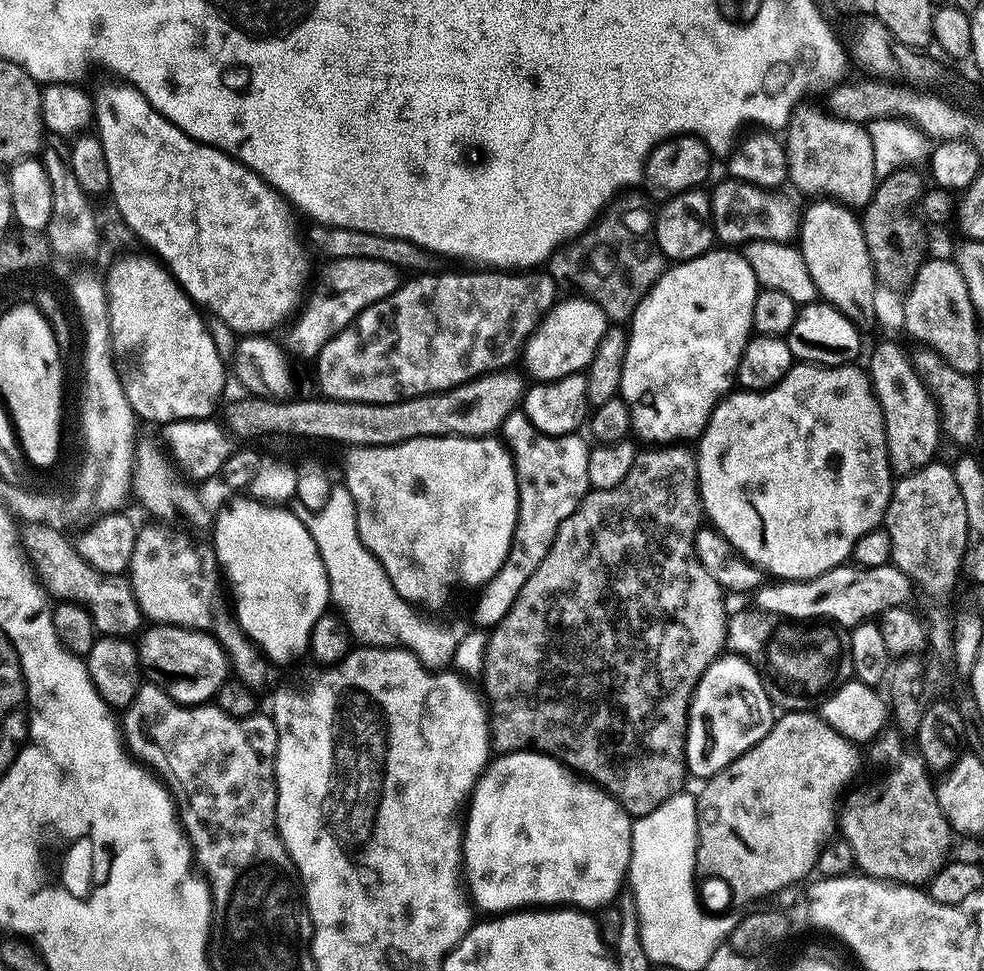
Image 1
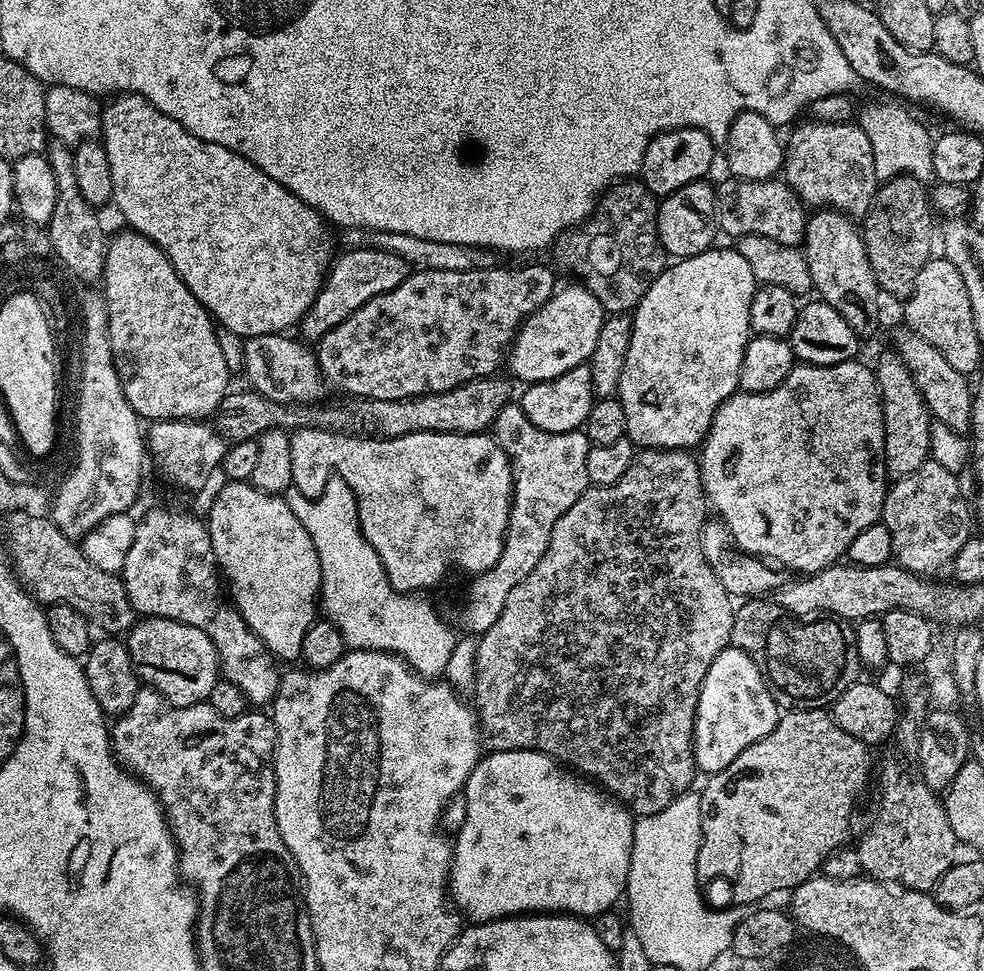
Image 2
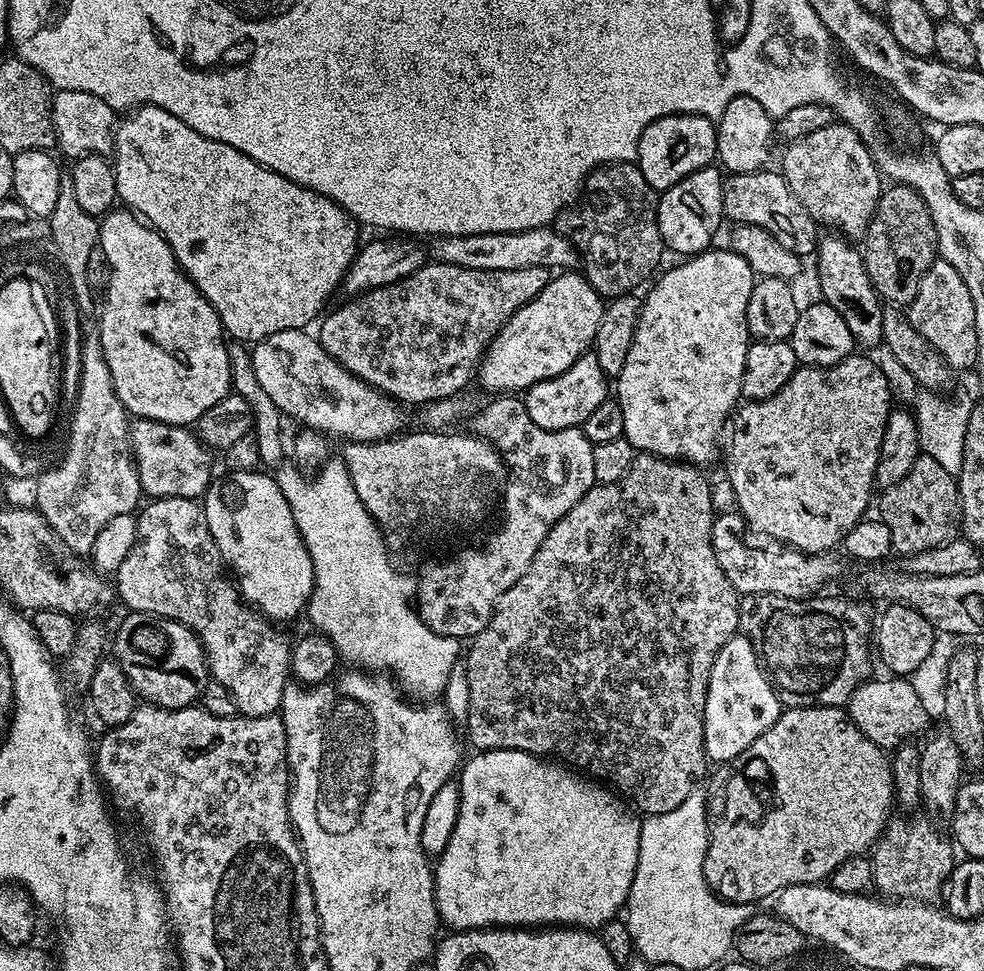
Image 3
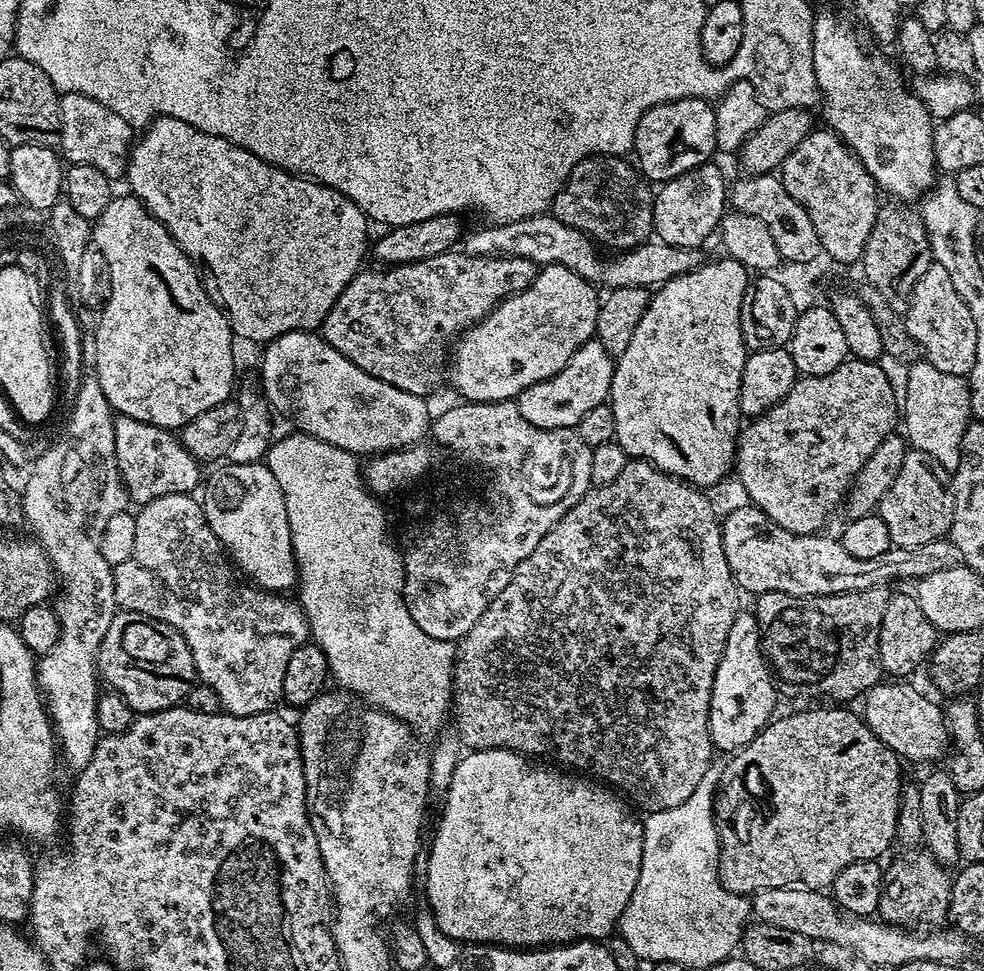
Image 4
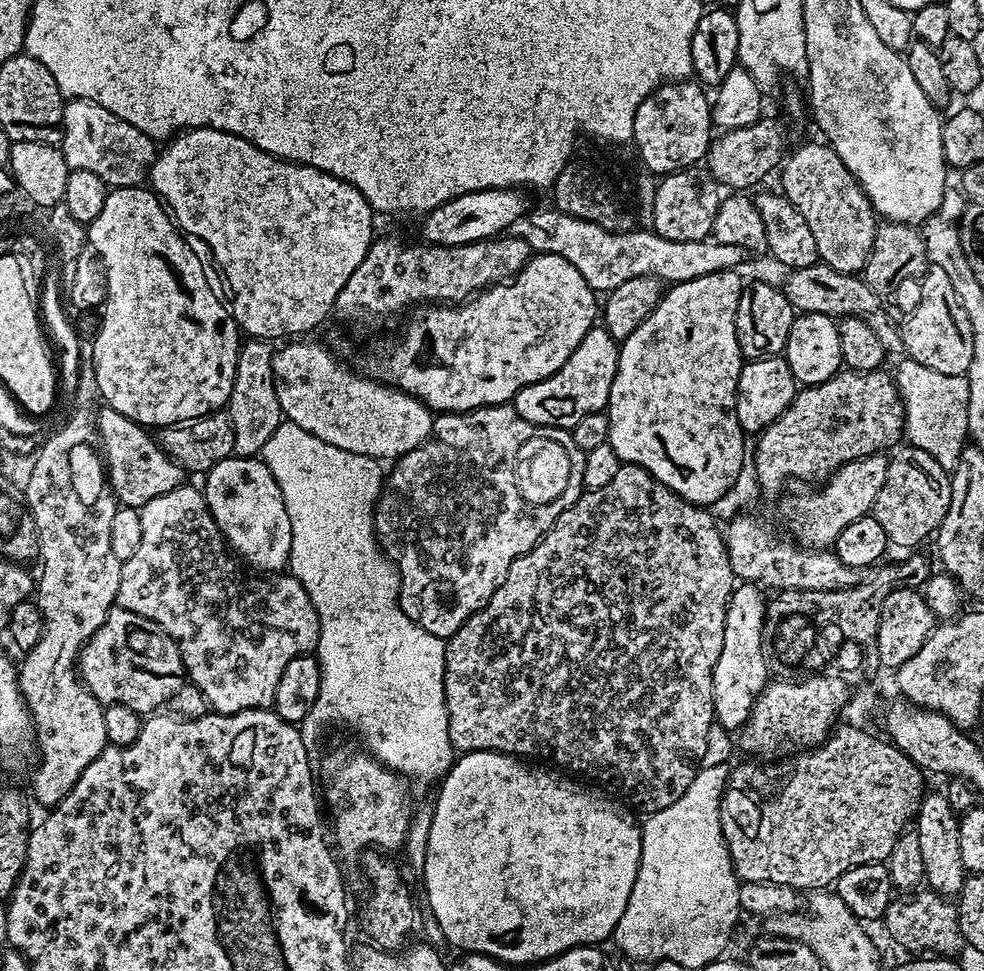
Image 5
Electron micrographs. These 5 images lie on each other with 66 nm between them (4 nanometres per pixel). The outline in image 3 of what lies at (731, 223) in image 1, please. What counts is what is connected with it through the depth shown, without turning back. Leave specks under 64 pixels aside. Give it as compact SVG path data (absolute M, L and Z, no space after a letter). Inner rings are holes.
M761 170L750 174L732 174L724 180L722 190L722 206L724 215L733 225L749 224L750 226L762 226L766 234L775 238L781 246L786 246L790 254L801 258L811 257L815 253L818 243L818 225L814 218L794 198L790 186L784 180L779 171L768 172Z

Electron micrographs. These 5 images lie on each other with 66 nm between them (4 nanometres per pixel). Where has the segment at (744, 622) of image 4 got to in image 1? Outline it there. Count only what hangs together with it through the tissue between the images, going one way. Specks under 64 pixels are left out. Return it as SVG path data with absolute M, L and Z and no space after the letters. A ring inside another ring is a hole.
M721 654L708 667L696 687L688 707L688 729L684 743L684 763L687 771L699 778L718 774L746 750L750 750L772 729L774 705L768 696L765 681L760 681L751 659L733 654Z

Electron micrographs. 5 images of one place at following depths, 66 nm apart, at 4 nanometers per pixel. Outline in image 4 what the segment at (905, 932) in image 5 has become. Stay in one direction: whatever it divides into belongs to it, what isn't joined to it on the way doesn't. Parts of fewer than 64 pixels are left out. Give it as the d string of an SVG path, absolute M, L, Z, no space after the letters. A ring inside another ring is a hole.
M908 850L903 853L901 860L896 860L886 868L886 883L884 896L880 900L879 919L885 924L897 926L916 926L912 924L932 924L928 926L940 926L943 920L949 919L948 907L952 901L952 880L950 872L945 865L938 863L926 850Z

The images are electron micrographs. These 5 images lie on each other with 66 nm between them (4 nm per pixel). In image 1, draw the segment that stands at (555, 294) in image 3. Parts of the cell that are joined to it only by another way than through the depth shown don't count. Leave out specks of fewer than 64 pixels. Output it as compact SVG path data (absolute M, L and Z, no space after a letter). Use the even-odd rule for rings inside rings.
M583 298L568 299L572 300L561 299L553 304L524 345L522 364L536 375L537 381L557 380L583 373L588 363L596 357L599 343L610 326L608 316L594 302Z

